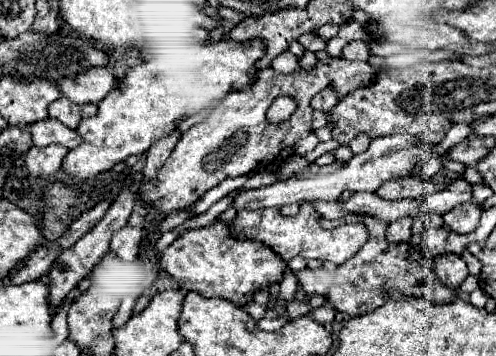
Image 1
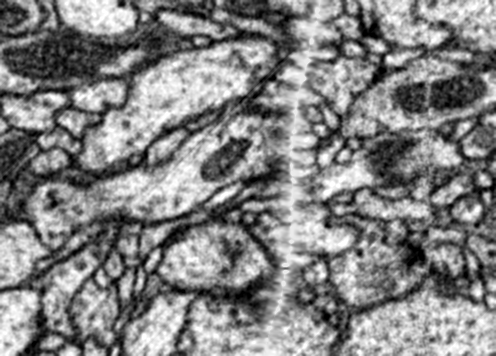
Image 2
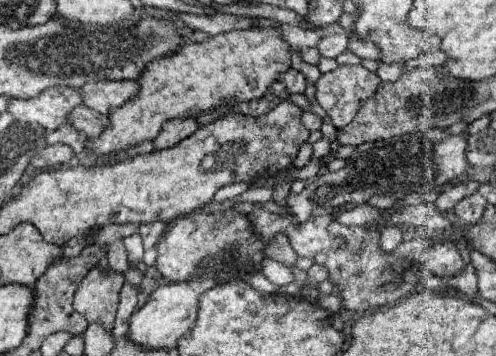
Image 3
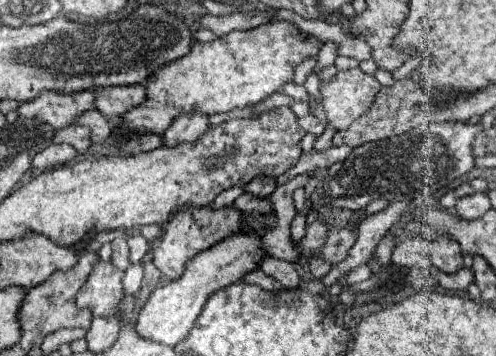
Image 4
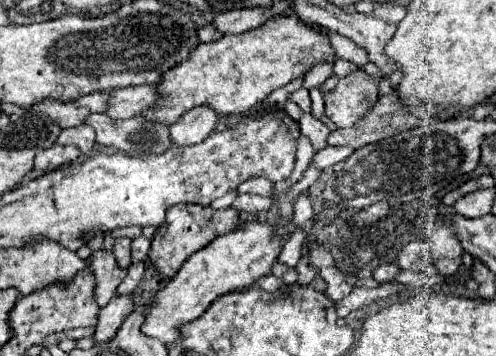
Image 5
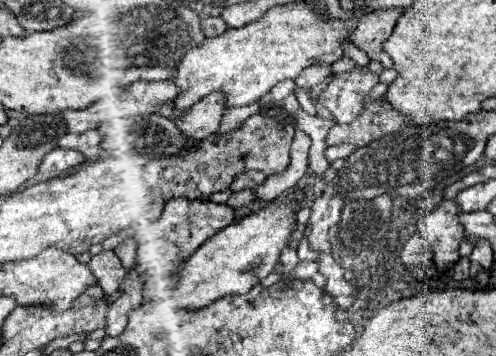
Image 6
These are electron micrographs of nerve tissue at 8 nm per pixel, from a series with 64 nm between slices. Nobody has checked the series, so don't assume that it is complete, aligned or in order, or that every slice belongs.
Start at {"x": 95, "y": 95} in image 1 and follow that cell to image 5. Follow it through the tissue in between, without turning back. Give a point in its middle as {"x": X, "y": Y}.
{"x": 128, "y": 103}

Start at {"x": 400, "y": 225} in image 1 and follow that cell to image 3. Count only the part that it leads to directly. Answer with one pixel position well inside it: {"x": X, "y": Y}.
{"x": 391, "y": 236}

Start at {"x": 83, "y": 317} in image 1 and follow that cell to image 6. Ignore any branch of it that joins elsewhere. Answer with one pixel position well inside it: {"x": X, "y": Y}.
{"x": 110, "y": 274}

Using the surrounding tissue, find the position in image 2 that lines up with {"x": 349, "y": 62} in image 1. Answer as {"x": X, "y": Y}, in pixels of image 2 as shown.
{"x": 350, "y": 57}

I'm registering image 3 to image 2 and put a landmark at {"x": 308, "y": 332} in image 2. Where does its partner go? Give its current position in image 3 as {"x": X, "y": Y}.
{"x": 307, "y": 337}

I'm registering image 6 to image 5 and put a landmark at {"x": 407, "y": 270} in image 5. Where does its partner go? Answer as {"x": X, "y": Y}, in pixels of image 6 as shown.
{"x": 406, "y": 265}

